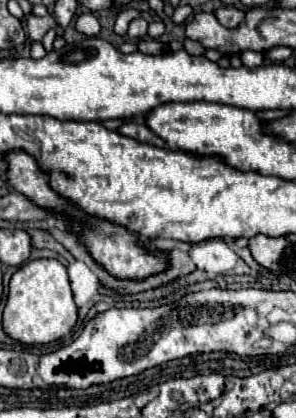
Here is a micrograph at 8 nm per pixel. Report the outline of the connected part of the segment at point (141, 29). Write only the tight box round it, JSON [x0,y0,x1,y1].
[127,18,149,40]

